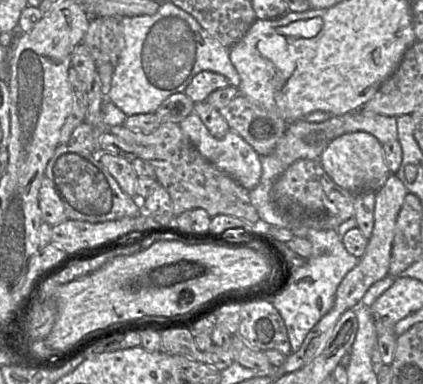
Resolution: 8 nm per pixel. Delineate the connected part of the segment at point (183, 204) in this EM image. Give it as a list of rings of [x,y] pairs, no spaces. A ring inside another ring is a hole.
[[[161,123],[152,133],[130,130],[122,125],[105,130],[122,138],[132,147],[133,156],[148,162],[154,168],[155,179],[170,195],[175,217],[187,210],[202,208],[211,218],[230,215],[249,223],[260,221],[257,210],[251,204],[250,191],[208,162],[191,144],[178,124]]]

